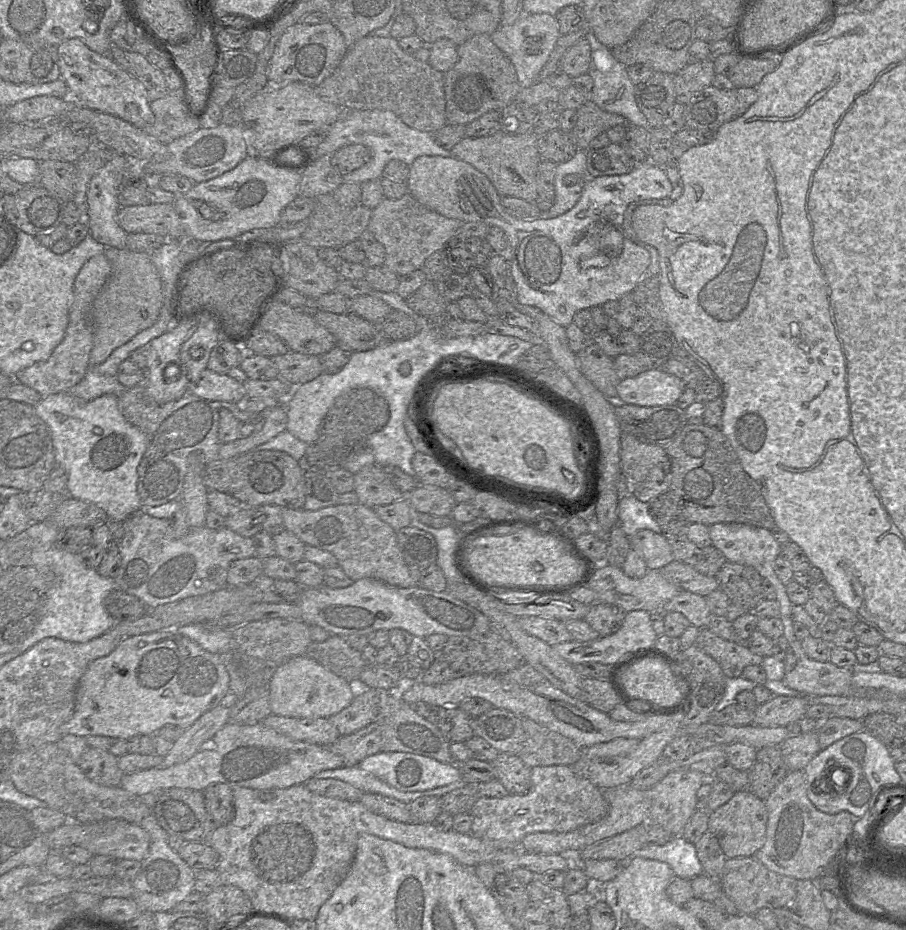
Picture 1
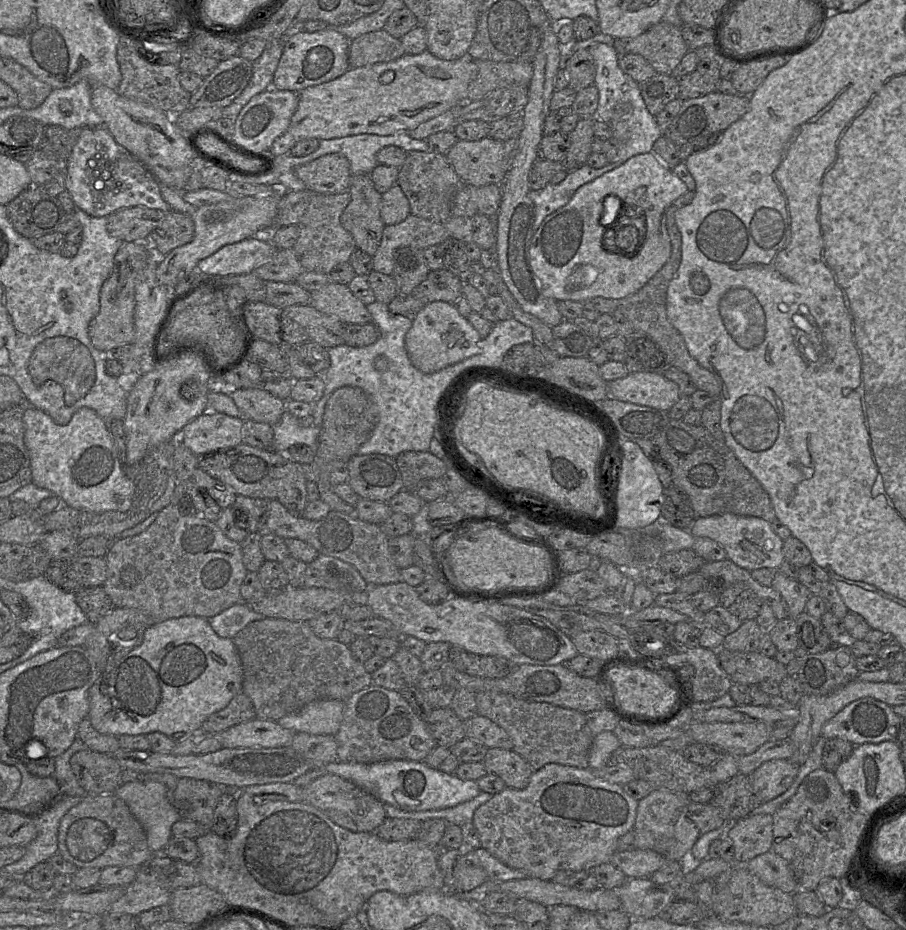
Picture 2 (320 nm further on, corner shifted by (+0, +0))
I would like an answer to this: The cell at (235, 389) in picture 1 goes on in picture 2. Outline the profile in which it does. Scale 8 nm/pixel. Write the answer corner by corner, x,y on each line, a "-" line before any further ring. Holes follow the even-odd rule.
263,387
225,389
236,406
241,418
275,425
285,411
286,401
272,395

